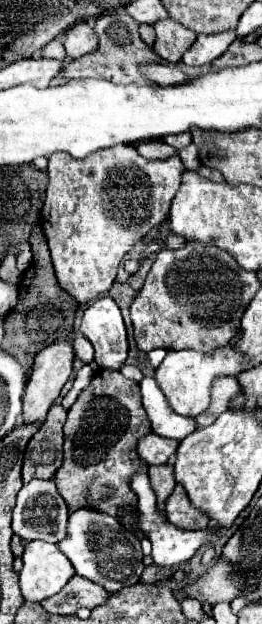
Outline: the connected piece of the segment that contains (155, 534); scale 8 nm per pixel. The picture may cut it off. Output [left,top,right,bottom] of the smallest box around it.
[129,470,217,568]

